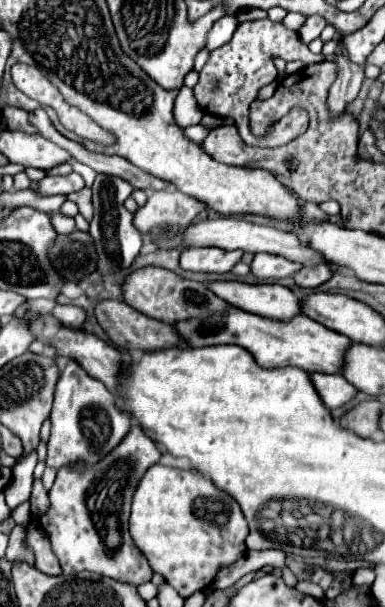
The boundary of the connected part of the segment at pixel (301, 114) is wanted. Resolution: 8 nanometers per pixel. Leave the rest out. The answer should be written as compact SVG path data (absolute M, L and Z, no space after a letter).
M261 19L261 21L247 21L237 27L233 33L233 39L211 51L205 67L199 73L199 81L193 87L195 99L199 107L205 113L217 115L217 117L229 117L233 119L239 135L247 145L255 147L279 147L285 145L287 141L295 139L299 133L307 129L307 112L300 107L295 107L289 114L273 123L263 137L255 137L249 127L249 105L255 101L257 91L271 83L277 77L277 67L273 63L275 57L281 57L285 61L303 61L305 65L309 63L319 63L323 55L313 55L309 47L299 39L295 31L285 29L281 23L275 23L271 19Z

